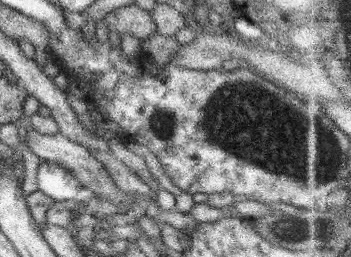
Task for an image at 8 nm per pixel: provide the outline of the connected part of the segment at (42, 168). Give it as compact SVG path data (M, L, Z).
M40 162L37 168L37 188L54 201L72 203L84 186L69 171L53 162Z

